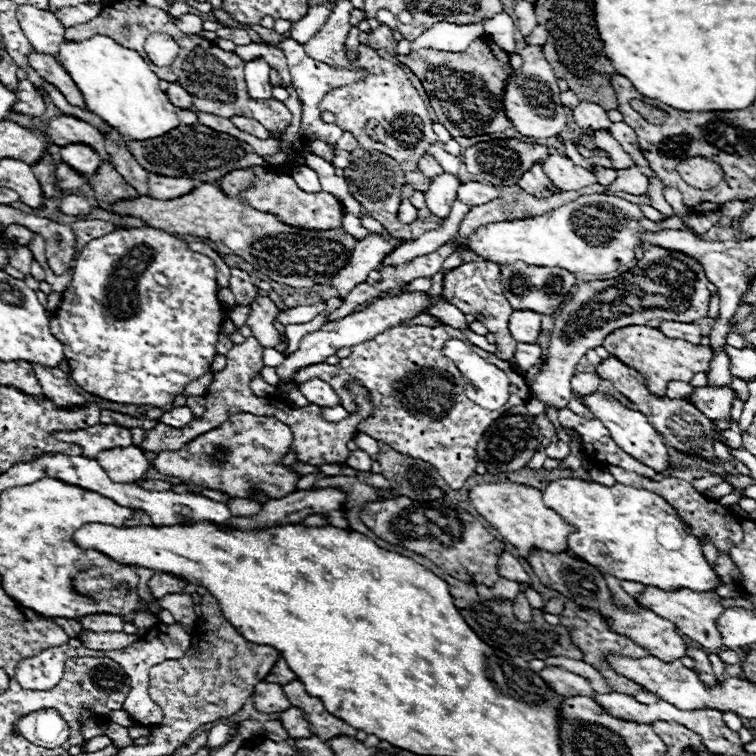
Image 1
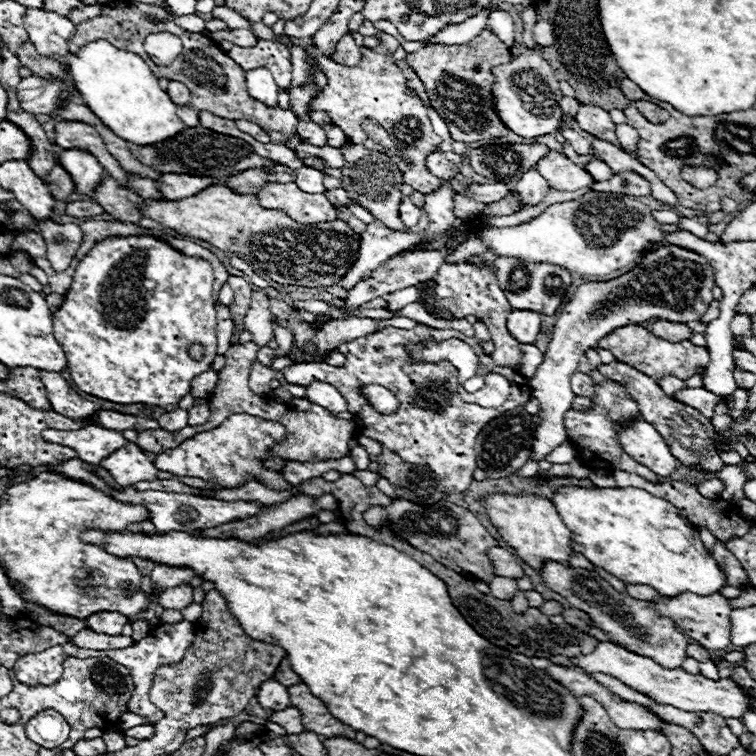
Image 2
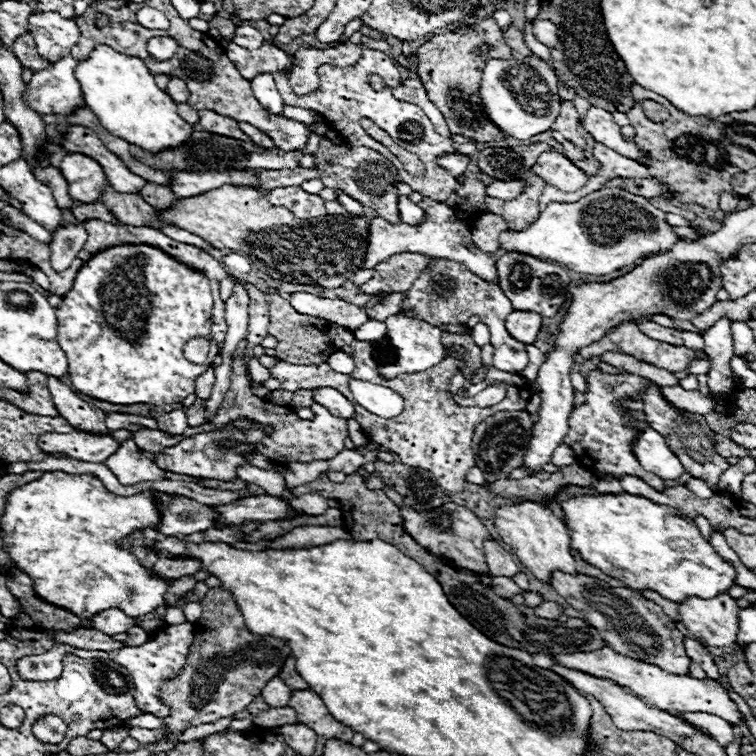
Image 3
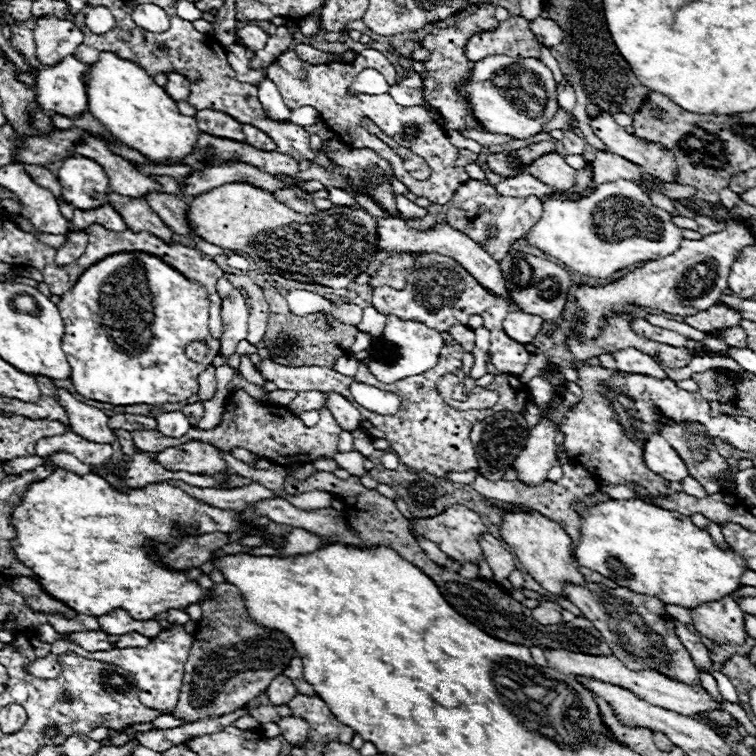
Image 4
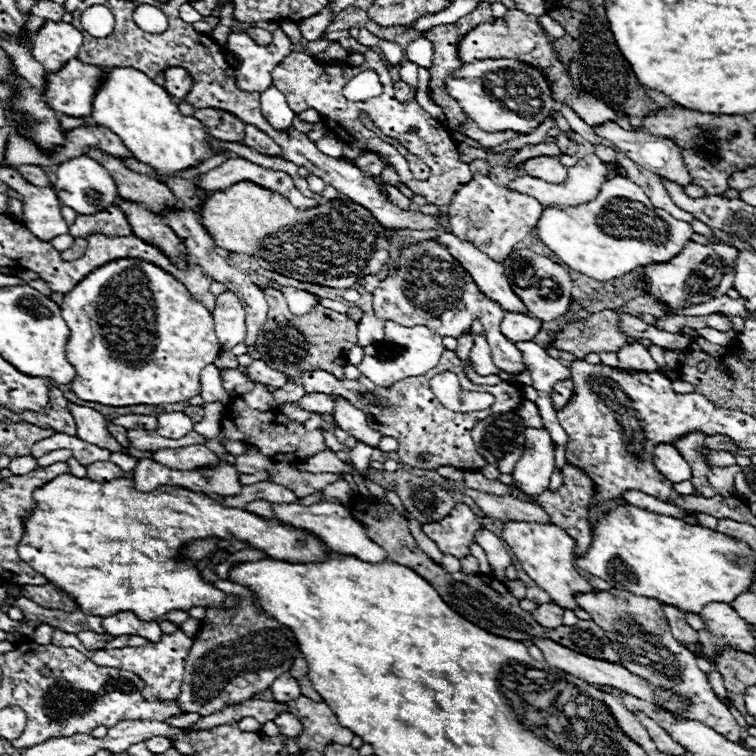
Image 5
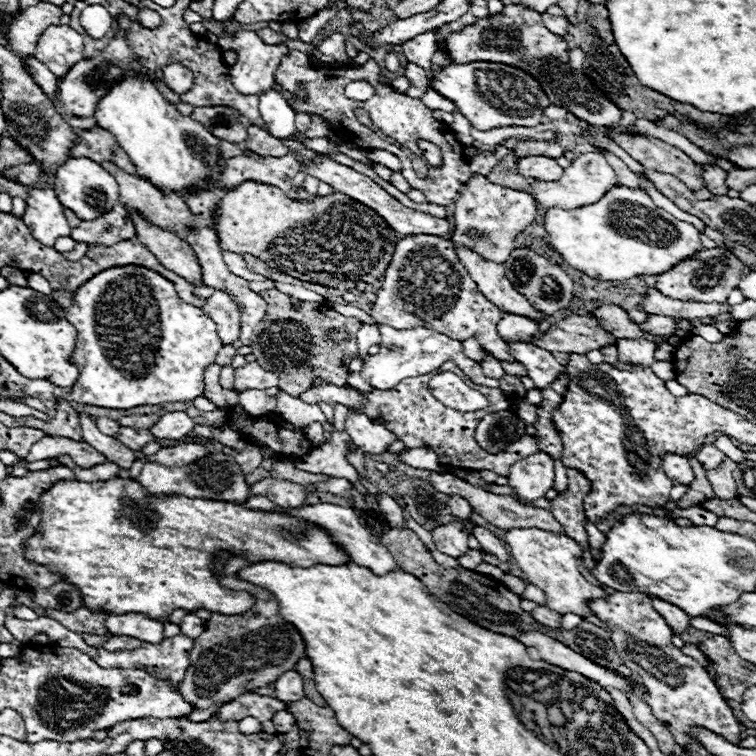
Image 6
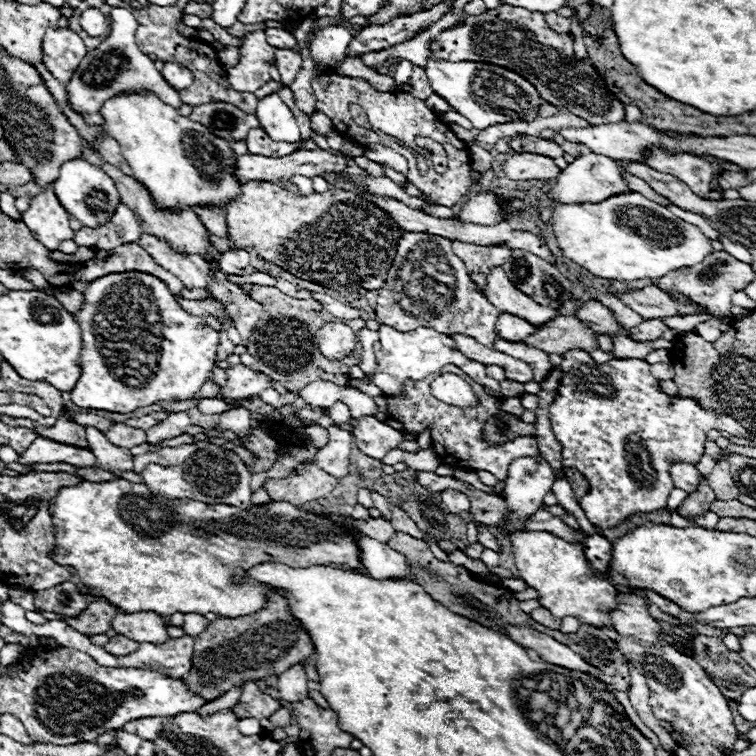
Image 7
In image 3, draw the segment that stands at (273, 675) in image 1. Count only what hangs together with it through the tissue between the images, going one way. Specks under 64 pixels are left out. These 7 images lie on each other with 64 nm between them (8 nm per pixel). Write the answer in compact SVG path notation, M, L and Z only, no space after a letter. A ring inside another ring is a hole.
M288 658L286 662L284 662L284 666L282 666L282 670L280 670L280 674L278 674L292 690L296 688L296 690L308 690L310 686L304 682L304 678L296 672L296 660L294 658Z

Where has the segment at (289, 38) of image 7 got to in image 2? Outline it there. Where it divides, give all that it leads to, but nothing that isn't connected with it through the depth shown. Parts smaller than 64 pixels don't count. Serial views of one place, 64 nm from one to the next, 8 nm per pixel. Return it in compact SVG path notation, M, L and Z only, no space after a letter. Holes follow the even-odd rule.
M238 28L238 30L216 30L216 32L210 32L210 38L214 38L216 42L220 40L228 40L236 46L242 46L242 48L250 48L250 46L256 46L258 42L258 36L252 32L252 30L246 30L246 28Z

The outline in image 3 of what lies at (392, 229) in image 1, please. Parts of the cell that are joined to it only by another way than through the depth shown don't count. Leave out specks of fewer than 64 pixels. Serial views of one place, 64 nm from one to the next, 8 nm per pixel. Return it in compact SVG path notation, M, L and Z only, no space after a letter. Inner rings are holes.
M320 138L320 150L316 154L316 168L294 168L294 170L276 170L276 172L266 172L266 170L256 170L260 176L262 186L258 188L260 192L268 192L276 186L294 186L302 184L312 178L320 178L326 188L342 190L344 194L352 196L364 206L370 206L378 216L386 218L388 222L400 222L398 214L398 192L394 182L398 180L396 168L392 166L390 160L386 160L382 154L370 150L370 148L356 148L356 146L334 146L328 138Z

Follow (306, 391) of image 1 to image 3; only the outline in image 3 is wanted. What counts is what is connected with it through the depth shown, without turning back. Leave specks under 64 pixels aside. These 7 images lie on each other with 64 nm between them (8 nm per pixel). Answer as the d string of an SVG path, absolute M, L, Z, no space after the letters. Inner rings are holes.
M318 388L314 390L314 396L316 396L316 402L326 406L334 416L338 418L346 418L346 422L356 414L352 402L348 398L344 398L338 390L334 388Z

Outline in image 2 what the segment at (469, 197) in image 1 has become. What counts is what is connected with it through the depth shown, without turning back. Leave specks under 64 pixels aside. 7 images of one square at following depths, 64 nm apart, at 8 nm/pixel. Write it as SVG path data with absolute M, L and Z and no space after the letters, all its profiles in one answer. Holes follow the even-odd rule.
M494 182L494 184L470 184L470 196L478 202L490 204L490 202L498 202L502 198L506 198L506 194L510 192L510 186L506 186L504 182Z

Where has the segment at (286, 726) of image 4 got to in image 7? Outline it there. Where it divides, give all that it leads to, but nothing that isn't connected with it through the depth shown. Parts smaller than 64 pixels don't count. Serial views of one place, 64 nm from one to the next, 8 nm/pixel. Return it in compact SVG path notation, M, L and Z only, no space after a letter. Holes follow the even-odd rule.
M278 708L272 716L270 716L270 722L274 728L286 728L292 720L292 714L286 710L286 708Z

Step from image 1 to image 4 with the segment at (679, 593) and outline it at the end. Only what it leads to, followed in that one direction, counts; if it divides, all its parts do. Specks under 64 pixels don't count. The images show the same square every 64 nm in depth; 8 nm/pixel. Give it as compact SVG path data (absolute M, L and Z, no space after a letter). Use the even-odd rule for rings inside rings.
M722 598L716 602L706 602L692 612L694 630L718 644L740 646L746 642L744 614L734 602L734 598Z

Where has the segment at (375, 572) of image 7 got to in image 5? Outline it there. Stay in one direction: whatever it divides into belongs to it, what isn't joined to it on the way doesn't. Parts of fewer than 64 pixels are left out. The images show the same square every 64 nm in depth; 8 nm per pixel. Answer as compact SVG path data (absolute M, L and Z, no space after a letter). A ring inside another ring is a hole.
M318 502L318 504L312 504L312 506L300 506L300 504L274 504L274 516L280 520L280 522L286 522L290 526L300 526L300 528L306 528L310 530L312 534L316 534L318 538L322 538L322 542L330 548L334 548L336 552L342 552L342 554L350 554L350 556L356 556L364 562L384 562L388 558L386 550L378 544L374 544L364 528L352 518L350 514L350 508L342 506L342 504L334 504L334 502Z

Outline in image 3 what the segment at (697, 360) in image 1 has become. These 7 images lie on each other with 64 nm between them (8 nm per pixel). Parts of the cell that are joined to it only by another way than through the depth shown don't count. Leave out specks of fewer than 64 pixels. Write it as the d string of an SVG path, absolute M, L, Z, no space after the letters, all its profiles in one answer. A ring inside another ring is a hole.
M622 322L618 326L614 326L614 330L610 330L610 334L606 334L604 338L600 338L598 342L586 346L584 350L580 350L578 354L582 358L590 358L590 356L600 356L604 352L624 352L624 354L632 354L636 356L638 360L646 360L658 368L664 368L664 370L670 370L670 372L680 372L684 370L694 358L706 358L704 352L700 350L690 350L686 346L672 346L672 344L666 344L666 342L658 342L658 340L652 340L648 336L644 336L638 326L634 322Z

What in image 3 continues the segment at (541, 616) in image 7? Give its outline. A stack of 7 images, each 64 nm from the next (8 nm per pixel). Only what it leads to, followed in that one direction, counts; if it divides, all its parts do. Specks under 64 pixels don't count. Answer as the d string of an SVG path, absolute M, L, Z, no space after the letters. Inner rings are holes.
M542 602L540 606L536 606L536 608L534 608L534 614L542 616L542 618L556 620L556 618L562 614L562 608L560 608L556 602Z

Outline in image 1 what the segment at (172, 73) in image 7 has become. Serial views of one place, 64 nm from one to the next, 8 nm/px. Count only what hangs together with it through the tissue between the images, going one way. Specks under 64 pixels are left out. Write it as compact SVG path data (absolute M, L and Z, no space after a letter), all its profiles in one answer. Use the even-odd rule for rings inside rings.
M170 84L166 94L168 94L170 102L174 102L174 106L178 106L178 108L190 108L192 106L192 96L178 84Z

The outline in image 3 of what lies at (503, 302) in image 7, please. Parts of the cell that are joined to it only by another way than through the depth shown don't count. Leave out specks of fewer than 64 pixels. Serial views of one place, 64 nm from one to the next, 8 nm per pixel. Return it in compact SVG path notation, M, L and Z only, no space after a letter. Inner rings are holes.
M424 198L420 202L420 208L424 208L424 212L428 214L428 220L434 226L418 226L411 227L404 223L391 224L381 217L375 217L370 224L370 238L368 238L368 254L366 254L366 262L364 268L374 268L378 262L398 254L398 252L418 252L418 254L426 254L426 256L442 256L442 258L450 258L450 260L458 260L462 262L470 272L478 274L480 278L486 278L486 282L494 282L498 284L498 270L496 270L496 262L490 258L490 254L478 250L470 238L470 230L460 224L454 222L454 212L452 208L444 206L442 202L434 202L430 198Z

